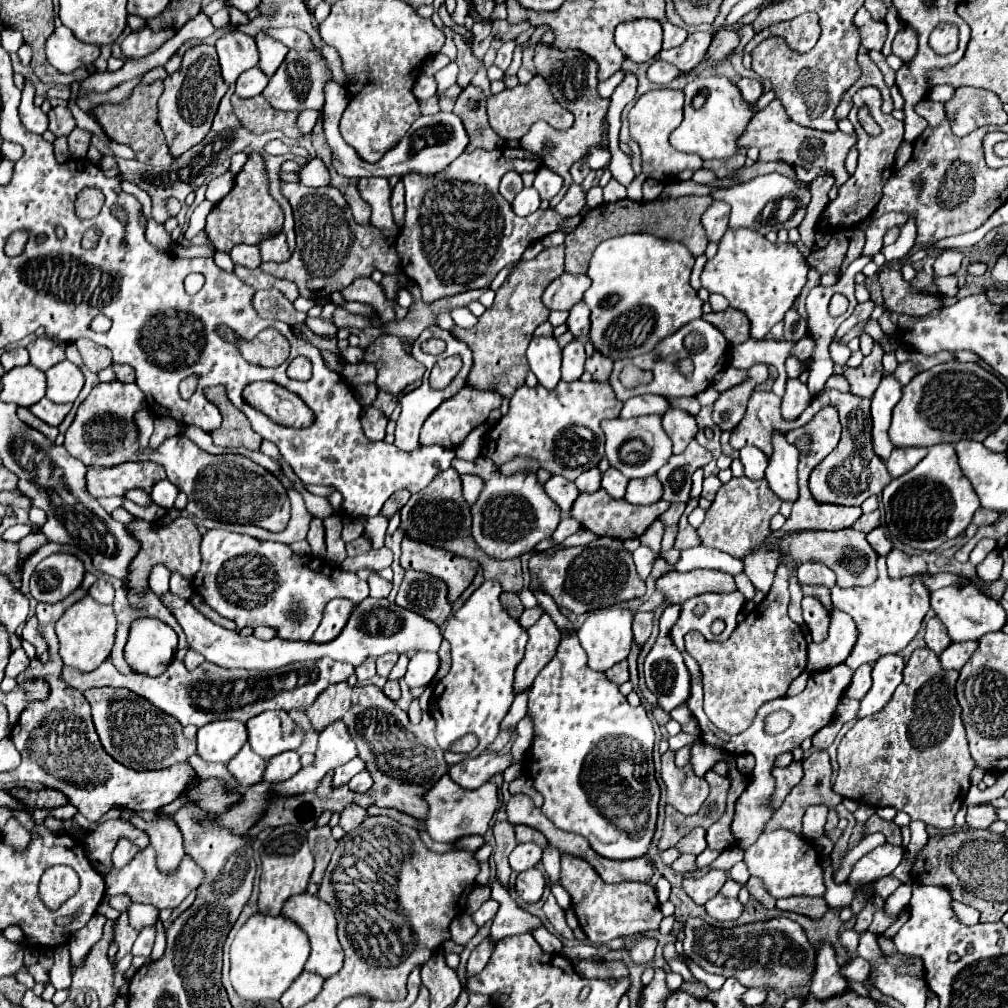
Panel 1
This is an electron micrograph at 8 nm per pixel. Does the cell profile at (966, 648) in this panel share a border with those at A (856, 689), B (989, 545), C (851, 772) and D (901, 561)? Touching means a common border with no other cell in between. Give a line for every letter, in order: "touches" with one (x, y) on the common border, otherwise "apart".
A: apart
B: apart
C: touches (943, 667)
D: apart

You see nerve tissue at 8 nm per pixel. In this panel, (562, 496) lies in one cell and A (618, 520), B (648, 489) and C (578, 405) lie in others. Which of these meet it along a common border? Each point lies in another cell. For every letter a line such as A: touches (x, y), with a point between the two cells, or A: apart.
A: touches (573, 503)
B: apart
C: touches (564, 477)

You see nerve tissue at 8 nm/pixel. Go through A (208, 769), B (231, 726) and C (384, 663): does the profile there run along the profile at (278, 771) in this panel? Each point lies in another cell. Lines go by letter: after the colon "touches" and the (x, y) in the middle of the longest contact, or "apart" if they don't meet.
A: apart
B: apart
C: apart

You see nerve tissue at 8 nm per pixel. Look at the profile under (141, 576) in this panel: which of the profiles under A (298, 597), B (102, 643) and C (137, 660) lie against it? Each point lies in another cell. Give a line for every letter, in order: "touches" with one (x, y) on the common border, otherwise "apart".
A: touches (200, 557)
B: apart
C: apart

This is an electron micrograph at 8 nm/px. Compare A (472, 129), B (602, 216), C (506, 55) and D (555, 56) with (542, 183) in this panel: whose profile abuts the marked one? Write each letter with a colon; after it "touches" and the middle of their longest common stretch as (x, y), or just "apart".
A: apart
B: apart
C: apart
D: touches (557, 175)

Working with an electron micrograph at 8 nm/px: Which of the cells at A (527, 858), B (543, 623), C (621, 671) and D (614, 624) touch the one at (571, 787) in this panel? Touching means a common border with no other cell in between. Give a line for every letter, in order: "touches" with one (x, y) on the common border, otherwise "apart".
A: apart
B: touches (547, 663)
C: touches (610, 680)
D: touches (586, 656)

